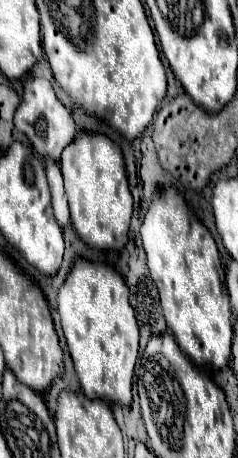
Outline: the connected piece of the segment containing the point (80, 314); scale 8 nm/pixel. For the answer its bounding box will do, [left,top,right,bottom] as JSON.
[58,259,140,405]

